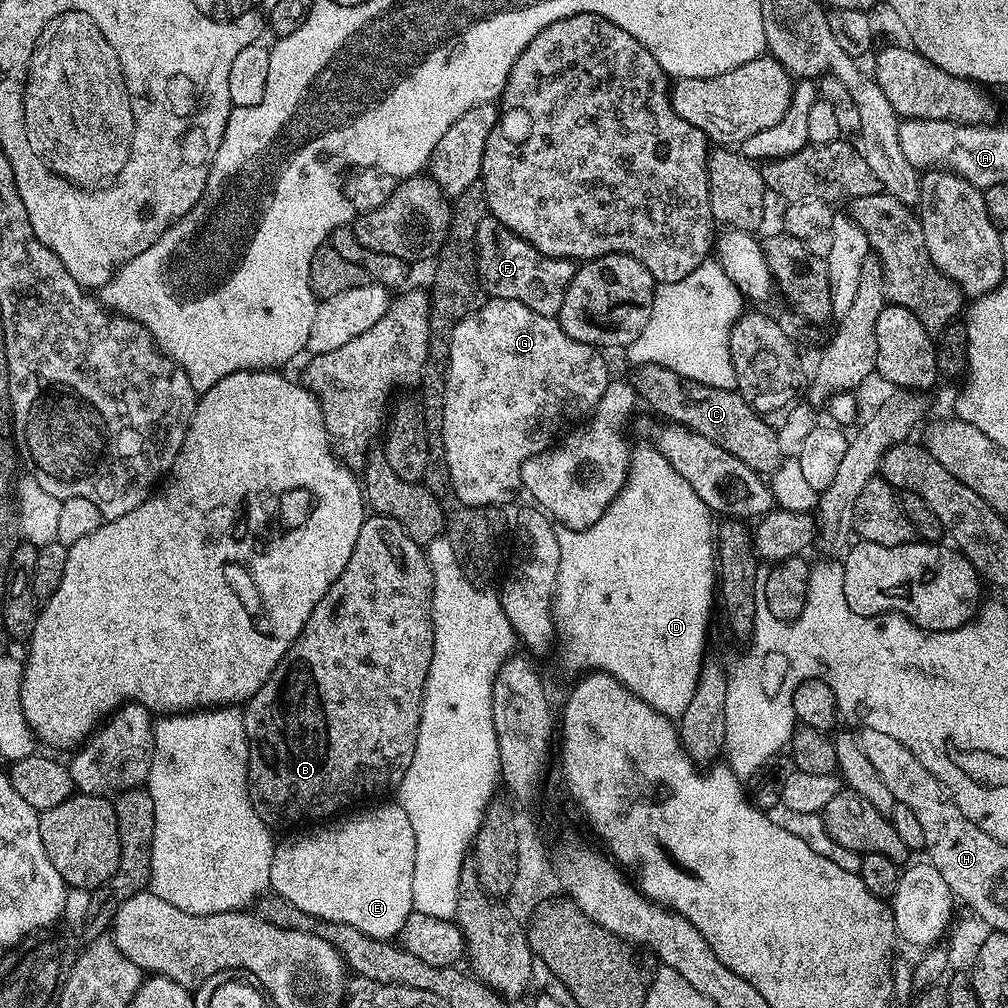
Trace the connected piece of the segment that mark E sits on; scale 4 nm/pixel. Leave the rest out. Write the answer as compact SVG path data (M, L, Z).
M380 802L377 808L368 808L365 812L360 812L357 816L352 816L349 820L337 819L335 822L337 824L332 824L329 828L316 828L313 832L308 832L305 836L300 836L292 845L277 843L272 849L272 861L270 862L270 888L275 895L280 896L284 900L289 900L294 906L298 906L298 910L302 910L306 914L310 914L314 918L319 920L329 920L330 922L338 922L339 924L345 924L346 926L354 926L354 930L358 930L362 934L366 934L370 938L375 940L386 940L391 941L394 937L397 937L404 928L404 923L408 921L408 915L414 911L412 907L412 891L414 890L414 854L416 853L416 843L414 842L414 829L410 827L410 818L406 818L406 810L402 810L402 806L398 802L392 802L392 804L384 804L388 802Z

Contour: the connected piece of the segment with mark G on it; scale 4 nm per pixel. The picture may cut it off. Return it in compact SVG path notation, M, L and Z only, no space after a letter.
M488 298L480 309L474 310L469 316L461 316L456 325L450 329L449 336L452 337L448 340L448 360L446 356L444 373L444 413L438 422L440 436L444 439L444 460L448 463L448 476L452 479L452 488L456 491L457 498L462 503L469 504L472 507L469 509L488 510L484 508L490 507L491 504L504 504L516 491L518 493L521 491L522 466L539 452L547 452L553 447L554 441L569 427L567 424L571 420L583 421L589 414L595 413L610 379L608 364L604 361L605 353L601 349L570 338L570 334L562 330L559 319L538 314L530 310L530 306L522 306L522 302L517 300Z

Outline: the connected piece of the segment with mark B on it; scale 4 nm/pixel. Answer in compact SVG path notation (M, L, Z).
M372 514L358 530L358 542L346 570L326 590L324 597L314 606L302 634L286 650L286 654L274 666L270 678L244 705L244 725L248 739L248 797L252 799L254 810L269 826L275 824L296 824L299 820L316 820L319 816L335 817L339 808L364 800L367 796L384 798L387 792L399 789L410 762L414 762L414 746L418 742L418 726L424 701L426 678L430 674L430 662L434 654L434 634L432 633L432 571L428 565L425 549L406 534L406 530L394 518Z

